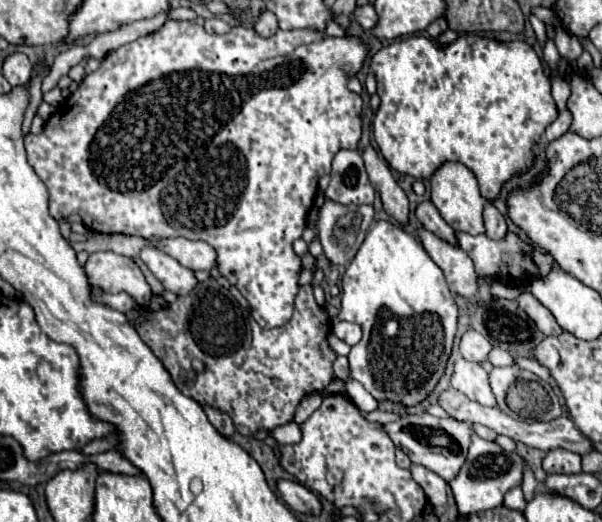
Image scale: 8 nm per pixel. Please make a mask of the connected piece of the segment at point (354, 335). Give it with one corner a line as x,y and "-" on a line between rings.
344,320
336,322
336,324
332,326
332,332
334,332
340,340
344,340
346,344
350,344
350,346
358,344
358,342
360,342
360,336
362,336
358,324
354,324
354,322
344,322

